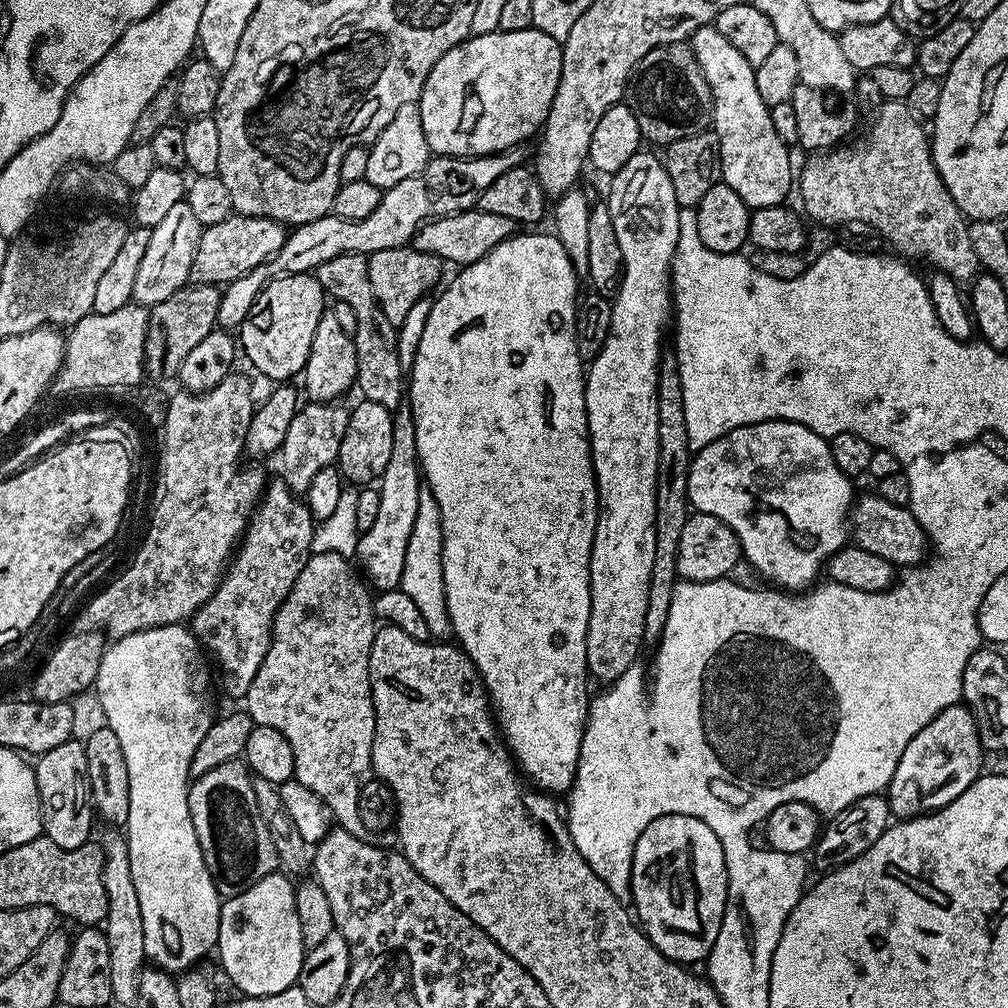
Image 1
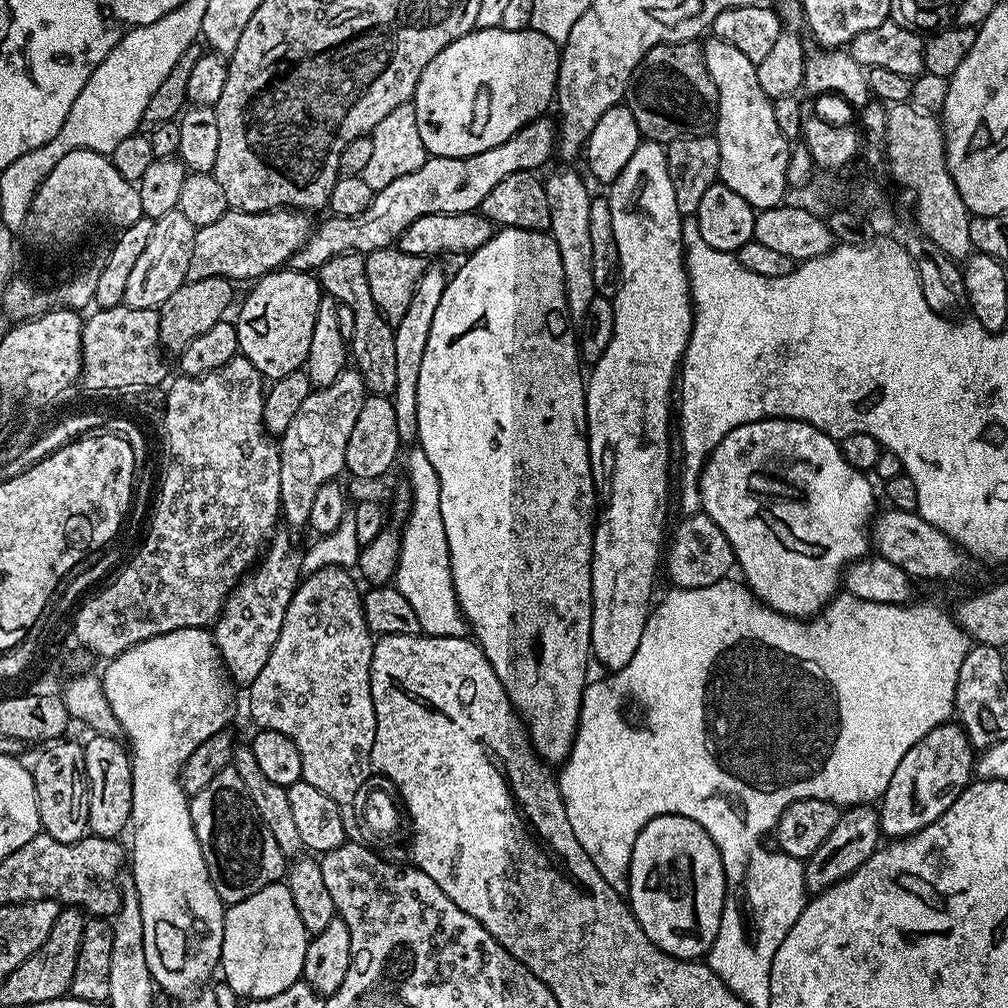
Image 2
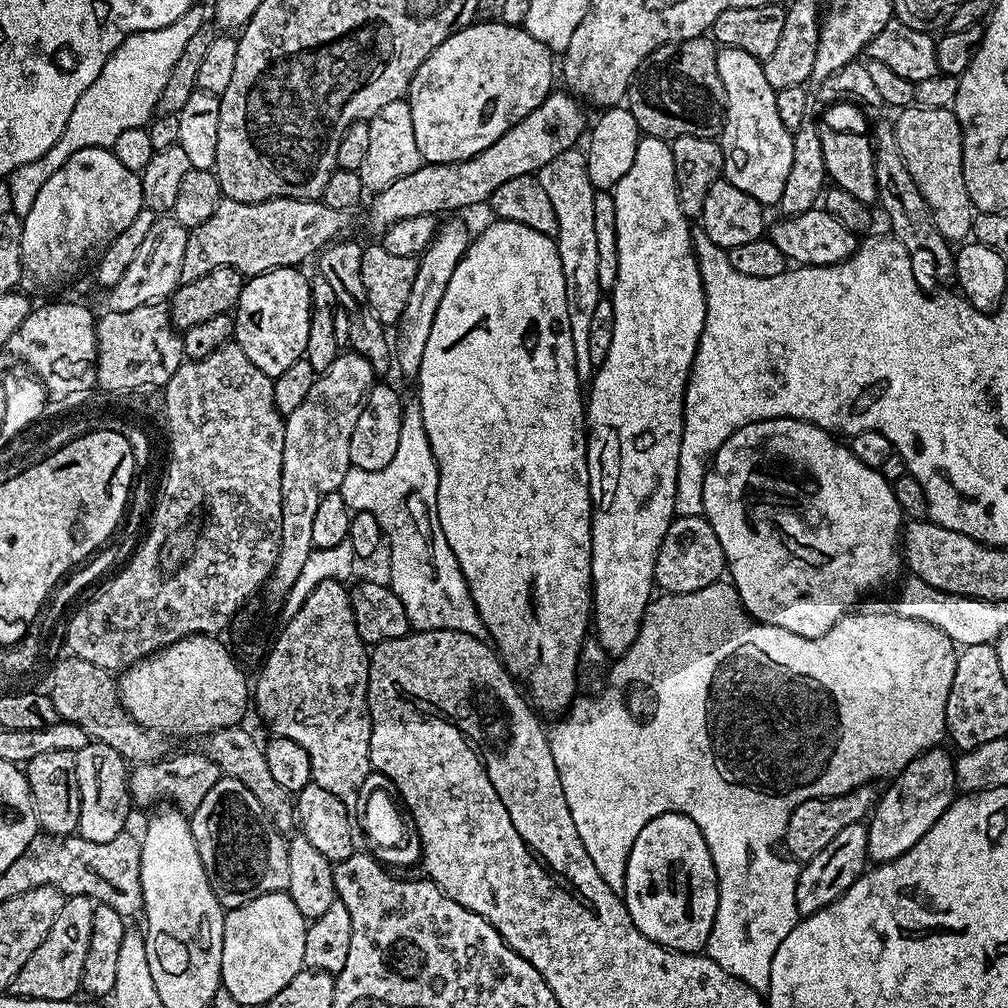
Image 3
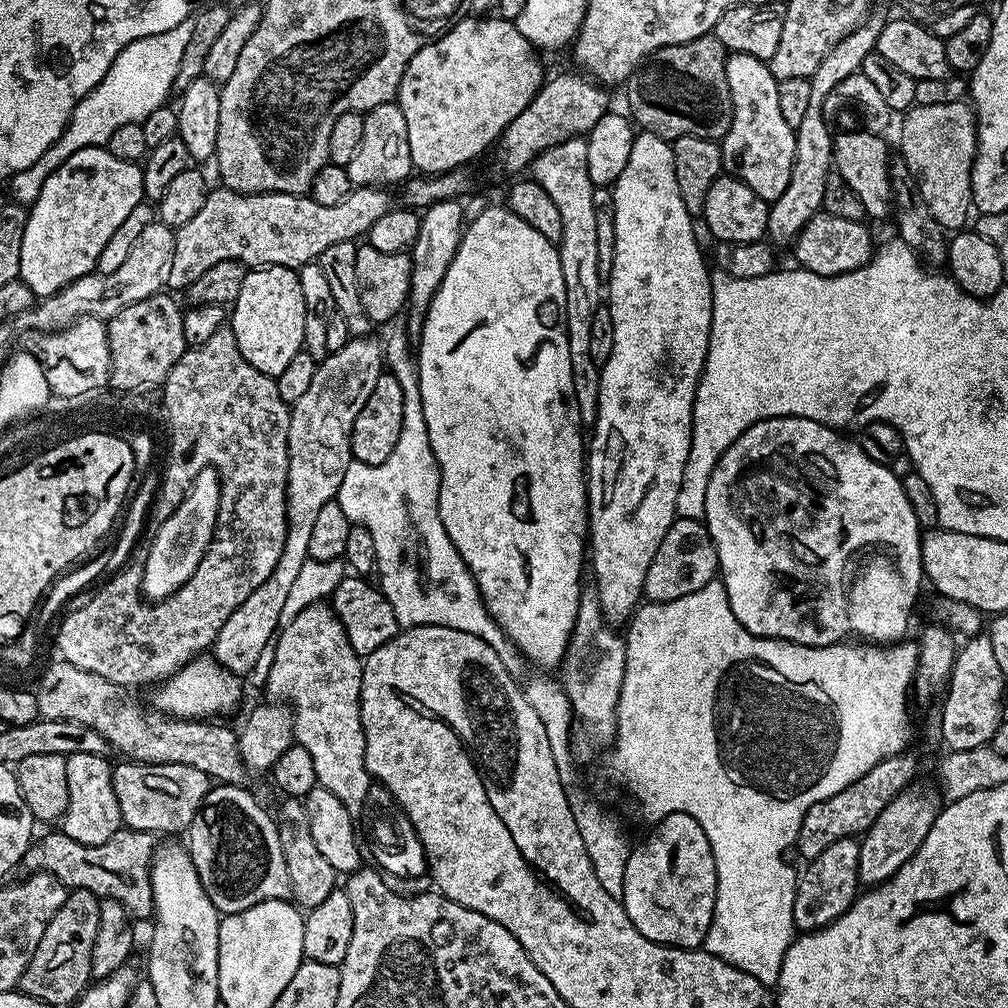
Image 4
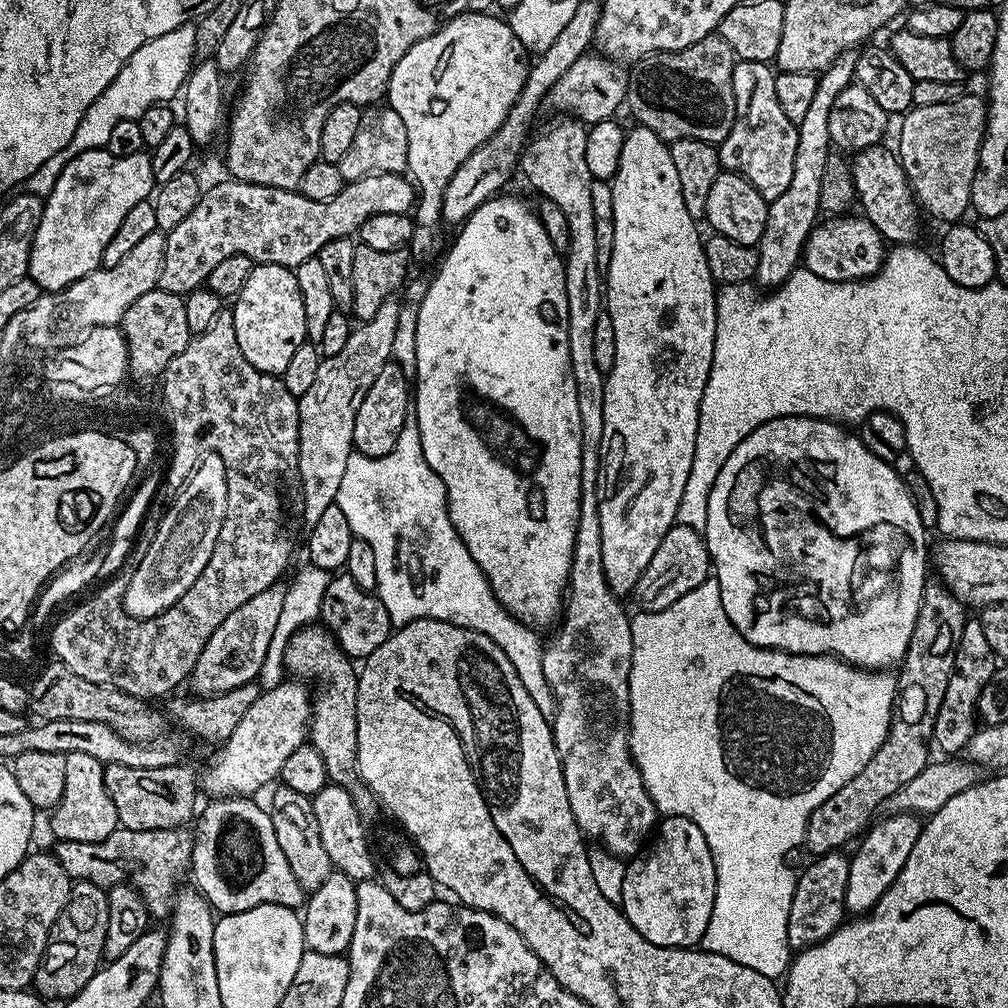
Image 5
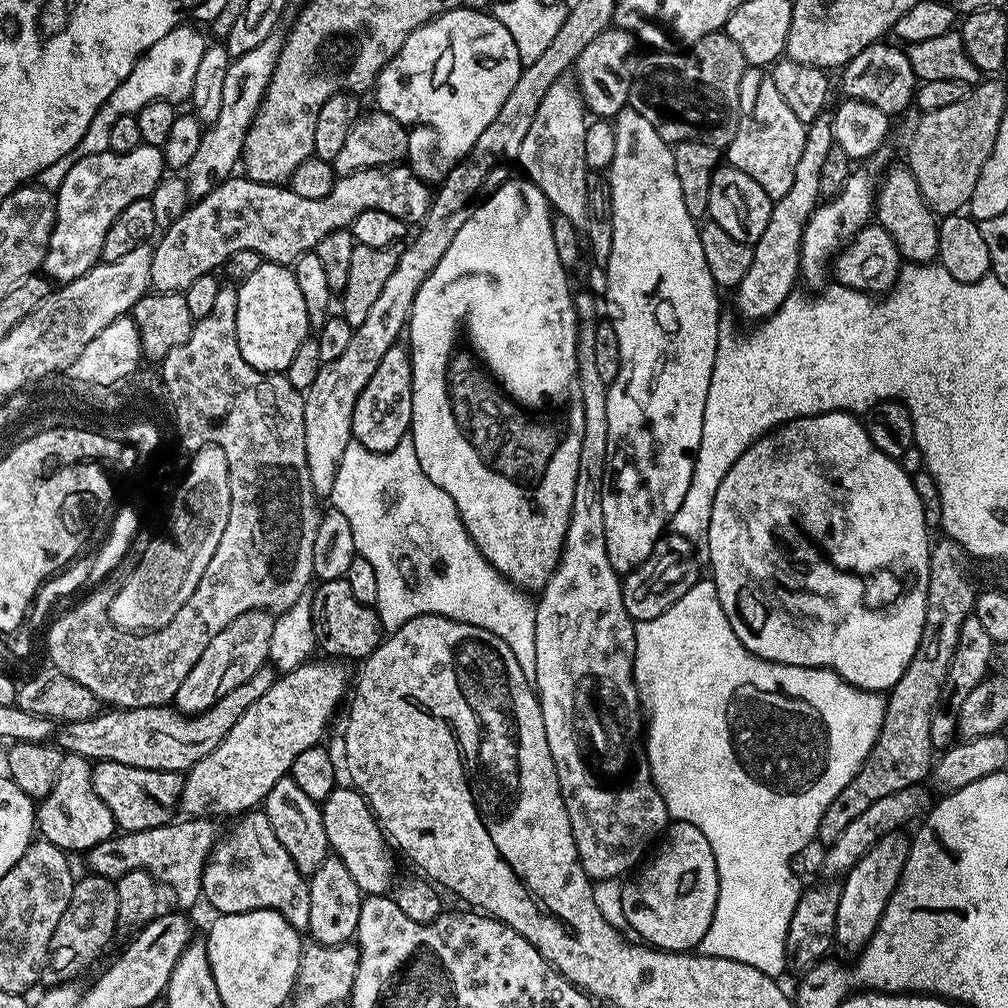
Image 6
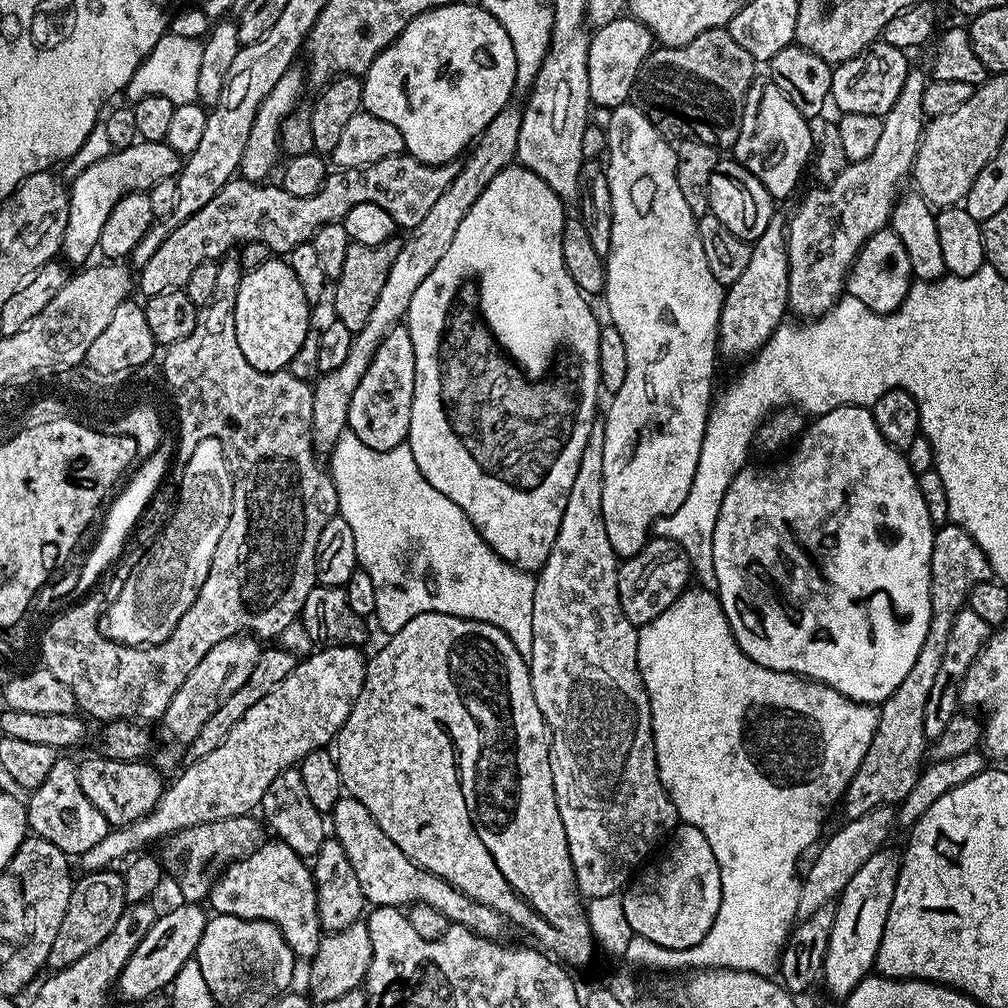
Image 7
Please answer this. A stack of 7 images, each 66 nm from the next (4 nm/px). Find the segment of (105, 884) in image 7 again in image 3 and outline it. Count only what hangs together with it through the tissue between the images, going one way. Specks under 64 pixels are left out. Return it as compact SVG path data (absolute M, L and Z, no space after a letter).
M69 896L64 901L54 926L50 926L46 938L38 942L38 950L26 958L22 970L14 974L10 985L11 995L27 1000L70 1000L81 991L83 967L90 947L91 919L96 904L85 896Z

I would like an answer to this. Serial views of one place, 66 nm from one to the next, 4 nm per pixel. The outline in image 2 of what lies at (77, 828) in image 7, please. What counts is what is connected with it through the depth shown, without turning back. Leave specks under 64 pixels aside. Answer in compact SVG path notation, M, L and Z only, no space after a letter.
M95 734L89 735L89 740L85 739L83 741L84 746L84 765L86 766L86 778L88 779L88 831L93 836L106 836L109 838L119 837L120 831L127 829L129 827L132 818L132 757L130 755L129 749L125 747L117 737L114 736L98 736Z

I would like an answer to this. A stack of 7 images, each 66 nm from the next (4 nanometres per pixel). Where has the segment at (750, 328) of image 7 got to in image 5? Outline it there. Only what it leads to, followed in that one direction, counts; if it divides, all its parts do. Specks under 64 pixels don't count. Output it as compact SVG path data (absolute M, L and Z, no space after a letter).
M855 51L844 52L830 67L819 73L810 110L802 117L802 122L796 125L798 154L794 154L794 175L790 177L790 186L786 186L786 190L782 190L778 198L770 201L766 214L766 230L762 230L762 238L756 248L758 270L754 280L761 289L775 290L786 282L786 278L790 278L792 271L801 263L808 235L821 219L822 213L818 202L820 183L822 183L826 158L834 148L830 130L830 110L838 94L842 94L842 90L846 90L846 86L853 83L856 58Z

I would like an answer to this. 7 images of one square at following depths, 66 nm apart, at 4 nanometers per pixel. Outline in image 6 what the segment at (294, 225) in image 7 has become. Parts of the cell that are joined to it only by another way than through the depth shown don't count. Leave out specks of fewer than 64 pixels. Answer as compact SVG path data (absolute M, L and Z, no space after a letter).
M404 162L341 176L326 198L302 198L288 186L236 179L220 181L210 194L199 197L178 222L163 229L152 249L149 282L153 293L183 293L194 278L215 273L238 250L254 250L266 262L291 265L302 254L315 250L326 234L351 229L362 210L383 210L409 226L419 225L434 195L428 181Z

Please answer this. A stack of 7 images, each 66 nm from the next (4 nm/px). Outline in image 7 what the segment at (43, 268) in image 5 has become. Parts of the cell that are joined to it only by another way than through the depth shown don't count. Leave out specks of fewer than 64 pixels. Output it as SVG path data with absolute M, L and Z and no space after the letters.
M140 140L128 148L115 149L106 158L86 166L79 174L71 177L68 190L68 217L62 256L69 265L84 266L89 263L97 251L102 238L102 226L110 210L126 195L127 192L147 192L158 182L171 180L180 174L182 158L169 144L159 140L150 142Z

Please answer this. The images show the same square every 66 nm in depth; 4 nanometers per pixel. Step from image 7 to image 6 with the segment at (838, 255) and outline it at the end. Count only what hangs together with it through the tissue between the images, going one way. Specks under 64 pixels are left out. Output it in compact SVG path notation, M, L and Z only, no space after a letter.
M860 166L852 171L846 178L842 190L827 202L817 204L810 214L800 246L800 275L803 283L823 285L829 279L830 261L836 253L873 219L878 191L878 172L876 176L874 169L864 167L868 166Z

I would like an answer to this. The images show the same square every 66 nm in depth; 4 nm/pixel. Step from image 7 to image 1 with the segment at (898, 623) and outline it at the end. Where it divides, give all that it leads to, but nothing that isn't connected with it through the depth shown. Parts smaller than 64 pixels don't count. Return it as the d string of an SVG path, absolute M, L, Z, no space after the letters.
M767 420L757 424L744 424L741 428L734 429L732 435L710 442L693 455L688 480L688 502L695 511L714 514L714 518L726 522L726 526L730 526L730 530L734 530L740 539L740 551L743 559L749 560L766 579L773 580L776 583L773 585L777 589L796 594L801 590L811 589L817 583L816 575L819 572L823 573L828 561L836 555L836 551L849 543L850 513L854 503L852 484L853 481L849 476L842 470L838 470L838 462L834 462L834 458L830 454L830 443L825 437L814 434L814 430L810 430L798 422Z

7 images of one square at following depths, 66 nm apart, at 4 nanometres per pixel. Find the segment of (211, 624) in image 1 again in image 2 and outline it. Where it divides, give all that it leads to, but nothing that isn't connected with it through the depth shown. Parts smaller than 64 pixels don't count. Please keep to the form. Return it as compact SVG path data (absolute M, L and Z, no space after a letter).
M276 534L272 536L255 567L229 593L214 625L214 635L220 657L224 660L224 671L228 673L233 685L250 686L254 678L262 674L262 666L266 666L266 658L270 658L274 642L278 642L290 598L296 593L296 586L301 579L301 553L292 549L286 537Z

